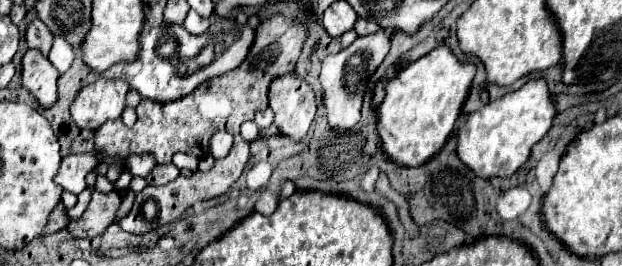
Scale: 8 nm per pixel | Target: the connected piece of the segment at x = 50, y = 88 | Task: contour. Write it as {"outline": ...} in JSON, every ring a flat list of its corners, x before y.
{"outline":[[30,48,24,54,22,64,24,64,22,86,28,88,42,106,46,106,46,108,54,106,58,70,52,66,52,62,46,56,42,56,40,50]]}

